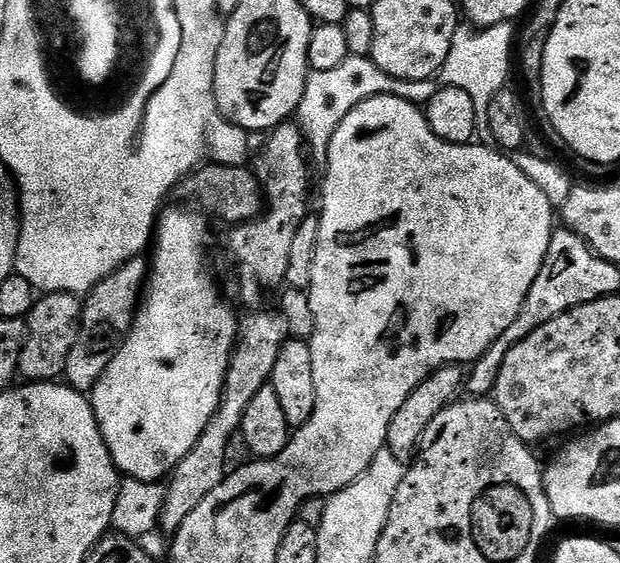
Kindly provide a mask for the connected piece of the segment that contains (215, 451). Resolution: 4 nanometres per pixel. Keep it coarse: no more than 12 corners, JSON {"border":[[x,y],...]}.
{"border":[[252,313],[221,402],[177,462],[158,527],[173,534],[229,474],[227,447],[268,387],[287,323]]}

